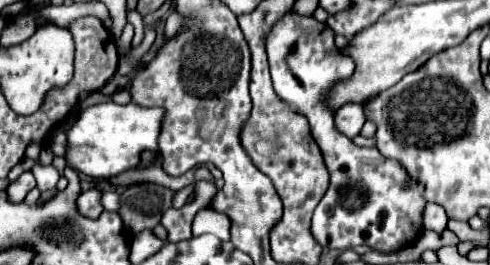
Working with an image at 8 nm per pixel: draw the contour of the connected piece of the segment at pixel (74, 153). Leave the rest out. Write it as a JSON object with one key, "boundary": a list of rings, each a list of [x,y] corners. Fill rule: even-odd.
{"boundary":[[[101,102],[79,112],[73,126],[67,130],[65,160],[71,168],[93,176],[109,178],[129,168],[135,168],[143,150],[157,150],[159,122],[163,120],[163,108],[143,108],[139,104],[115,104]]]}

